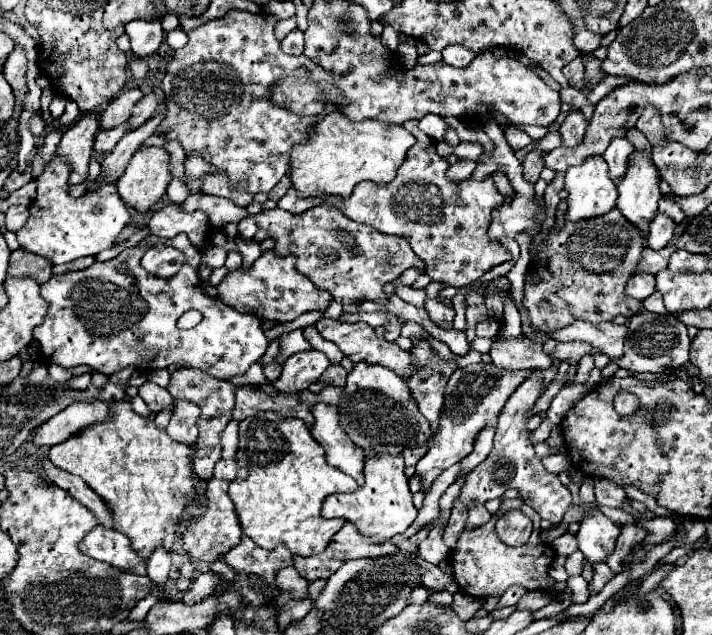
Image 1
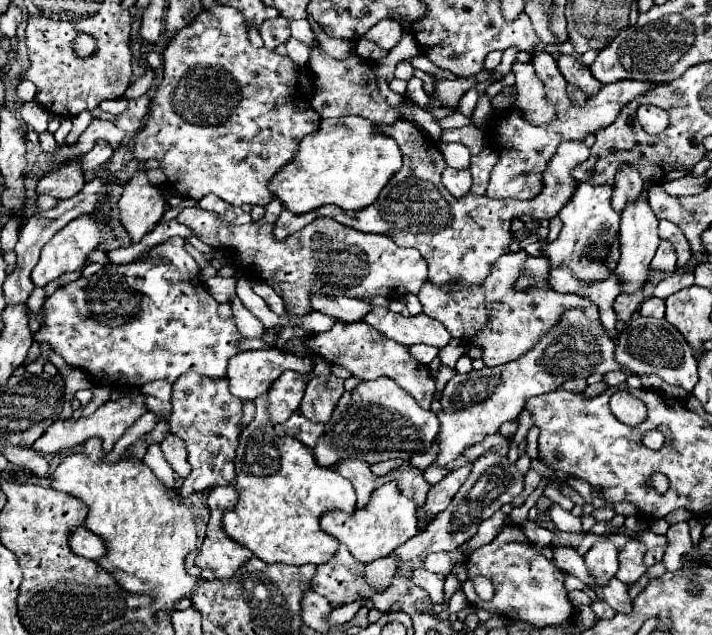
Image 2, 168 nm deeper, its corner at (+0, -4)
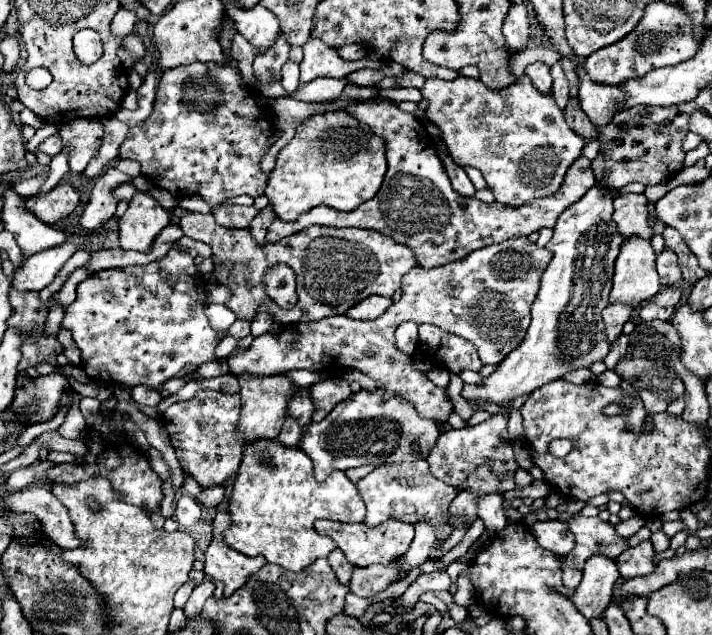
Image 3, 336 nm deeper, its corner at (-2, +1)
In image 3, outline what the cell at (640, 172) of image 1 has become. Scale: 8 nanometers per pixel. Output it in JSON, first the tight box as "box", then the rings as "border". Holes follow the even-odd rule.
{"box":[610,238,660,308],"border":[[[630,238],[622,244],[614,268],[614,286],[610,304],[624,302],[638,308],[642,302],[652,300],[660,290],[656,272],[656,254],[648,240]]]}

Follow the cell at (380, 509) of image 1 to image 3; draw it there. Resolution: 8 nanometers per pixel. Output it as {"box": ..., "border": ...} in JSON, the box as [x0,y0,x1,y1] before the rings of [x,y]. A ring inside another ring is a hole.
{"box":[314,518,414,566],"border":[[[390,518],[388,522],[376,528],[368,528],[366,524],[342,524],[342,522],[332,522],[332,520],[316,520],[314,526],[318,534],[330,536],[336,542],[336,546],[344,552],[348,562],[352,562],[354,566],[370,566],[374,562],[392,564],[394,560],[404,556],[404,552],[408,550],[414,538],[414,526],[406,522],[398,522],[394,518]]]}

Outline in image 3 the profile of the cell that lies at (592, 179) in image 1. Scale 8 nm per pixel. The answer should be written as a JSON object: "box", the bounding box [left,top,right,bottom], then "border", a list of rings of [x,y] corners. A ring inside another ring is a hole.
{"box":[462,186,622,410],"border":[[[594,186],[560,214],[554,226],[554,236],[546,246],[554,252],[554,258],[542,274],[526,338],[502,360],[494,374],[484,378],[484,384],[464,384],[462,396],[474,410],[480,410],[480,406],[474,404],[472,398],[512,408],[514,398],[530,394],[532,390],[562,378],[566,372],[588,368],[592,362],[606,358],[610,344],[604,336],[602,310],[608,306],[614,260],[622,246],[622,236],[616,230],[612,212],[612,194],[602,194],[602,190]]]}

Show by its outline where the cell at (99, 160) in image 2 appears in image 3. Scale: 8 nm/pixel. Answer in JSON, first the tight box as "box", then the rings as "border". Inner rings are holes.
{"box":[58,118,104,172],"border":[[[76,118],[58,128],[62,150],[68,154],[72,172],[82,172],[86,164],[96,156],[104,134],[99,119]]]}

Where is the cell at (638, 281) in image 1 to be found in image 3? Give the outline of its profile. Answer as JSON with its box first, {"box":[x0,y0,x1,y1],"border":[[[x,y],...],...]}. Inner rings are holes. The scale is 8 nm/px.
{"box":[602,304,632,342],"border":[[[610,304],[604,312],[602,312],[602,320],[604,320],[604,334],[608,338],[608,342],[616,342],[618,336],[622,334],[622,326],[632,318],[632,308],[626,304]]]}

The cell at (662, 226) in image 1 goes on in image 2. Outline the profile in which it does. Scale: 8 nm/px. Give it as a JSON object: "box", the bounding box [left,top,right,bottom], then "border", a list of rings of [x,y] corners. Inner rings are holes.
{"box":[650,239,676,273],"border":[[[660,239],[660,245],[658,245],[656,255],[654,255],[654,259],[652,259],[650,265],[654,269],[658,269],[658,271],[664,271],[664,273],[674,271],[674,267],[676,267],[676,251],[674,251],[674,247],[672,247],[670,241]]]}

